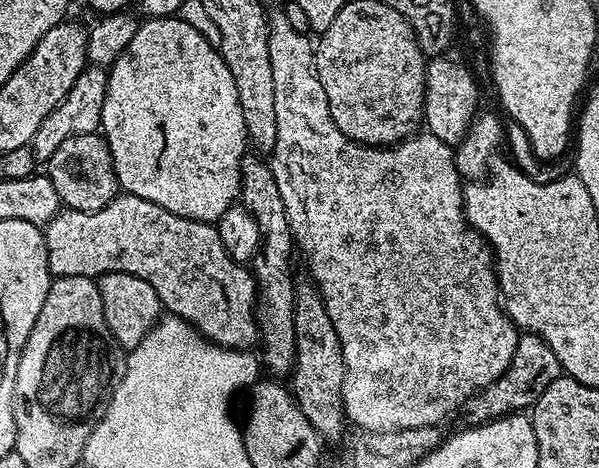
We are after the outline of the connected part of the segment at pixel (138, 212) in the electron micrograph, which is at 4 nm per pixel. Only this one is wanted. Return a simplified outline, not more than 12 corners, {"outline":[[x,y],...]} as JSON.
{"outline":[[121,192],[43,226],[53,278],[138,275],[213,345],[257,344],[215,224]]}

